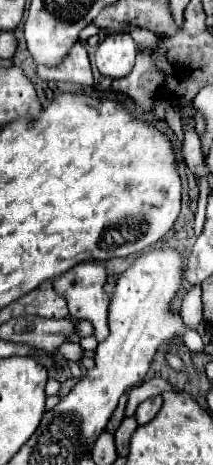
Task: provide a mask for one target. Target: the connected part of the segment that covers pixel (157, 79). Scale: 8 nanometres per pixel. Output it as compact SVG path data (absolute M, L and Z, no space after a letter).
M139 51L133 71L127 77L115 79L111 83L111 89L127 93L143 109L149 109L153 105L153 99L155 99L161 83L165 83L165 75L157 69L153 57L147 51Z

